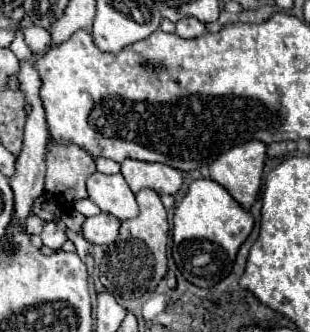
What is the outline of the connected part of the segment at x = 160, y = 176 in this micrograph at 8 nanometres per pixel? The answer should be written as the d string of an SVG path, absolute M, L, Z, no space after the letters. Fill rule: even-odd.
M124 159L120 167L122 167L120 173L124 175L128 187L134 193L150 187L158 195L174 195L182 187L182 173L162 163L144 163L136 159Z

